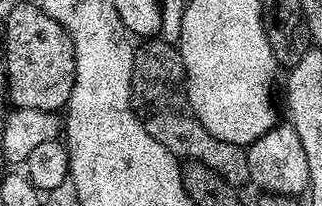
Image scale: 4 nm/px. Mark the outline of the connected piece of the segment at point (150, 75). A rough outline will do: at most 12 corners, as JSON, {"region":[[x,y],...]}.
{"region":[[179,50],[132,52],[132,114],[177,160],[250,180],[247,150],[189,109]]}

